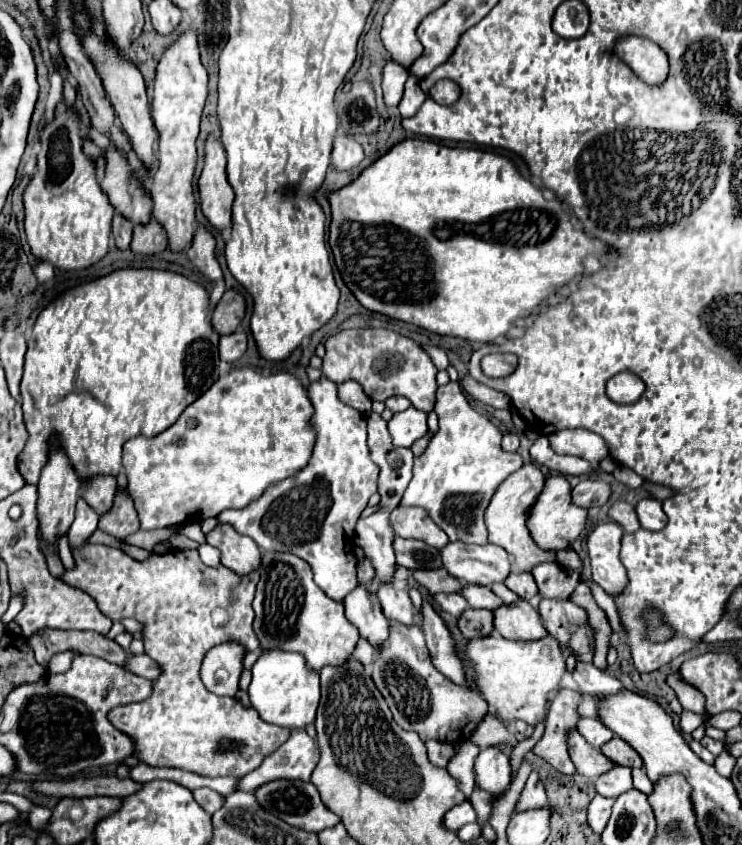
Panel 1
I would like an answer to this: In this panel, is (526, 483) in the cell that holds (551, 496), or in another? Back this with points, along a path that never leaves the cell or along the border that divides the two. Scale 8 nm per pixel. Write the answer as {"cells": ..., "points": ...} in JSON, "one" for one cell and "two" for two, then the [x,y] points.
{"cells":"two","points":[[548,475],[543,491],[539,494],[538,500],[535,500],[534,506],[531,506],[530,517],[527,518],[527,528],[530,530]]}

